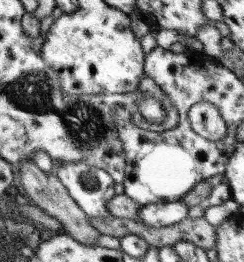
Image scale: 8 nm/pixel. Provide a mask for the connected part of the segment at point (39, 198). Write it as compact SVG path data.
M19 160L17 165L17 175L19 175L19 183L21 189L25 191L25 195L31 199L31 204L42 209L47 215L59 220L63 229L62 233L71 236L75 241L86 246L97 246L96 237L100 234L88 222L88 216L84 211L69 197L64 185L59 181L55 173L44 172L35 165L31 160Z

